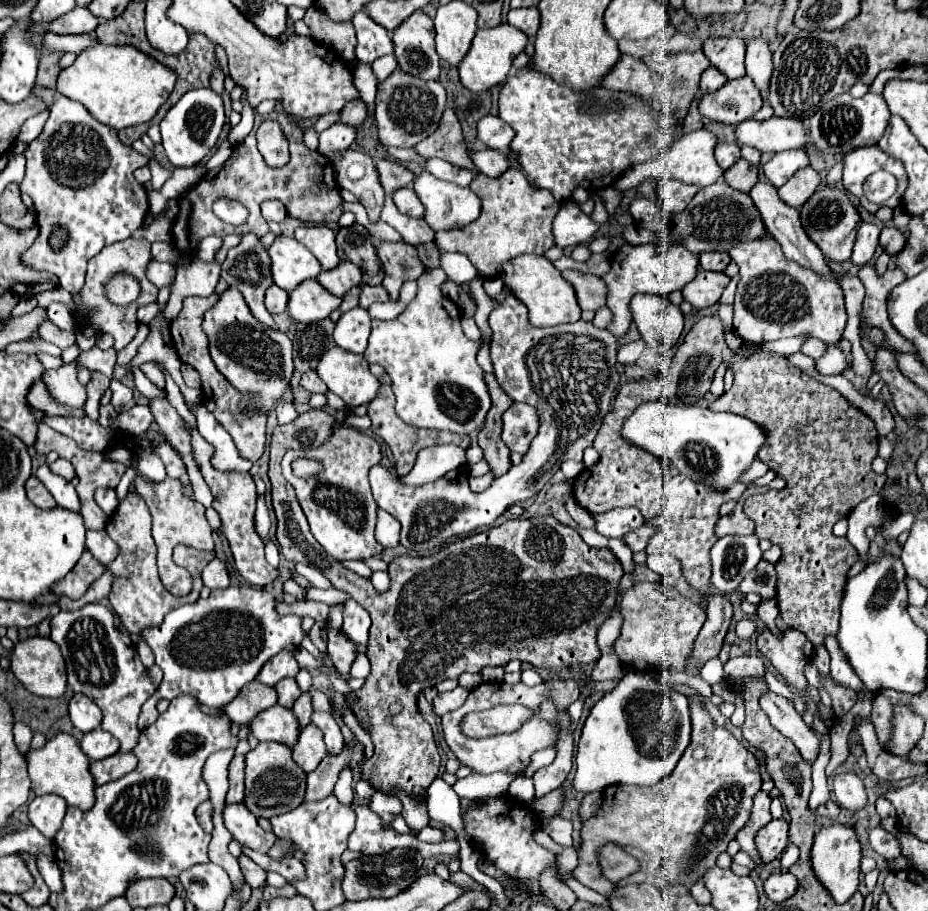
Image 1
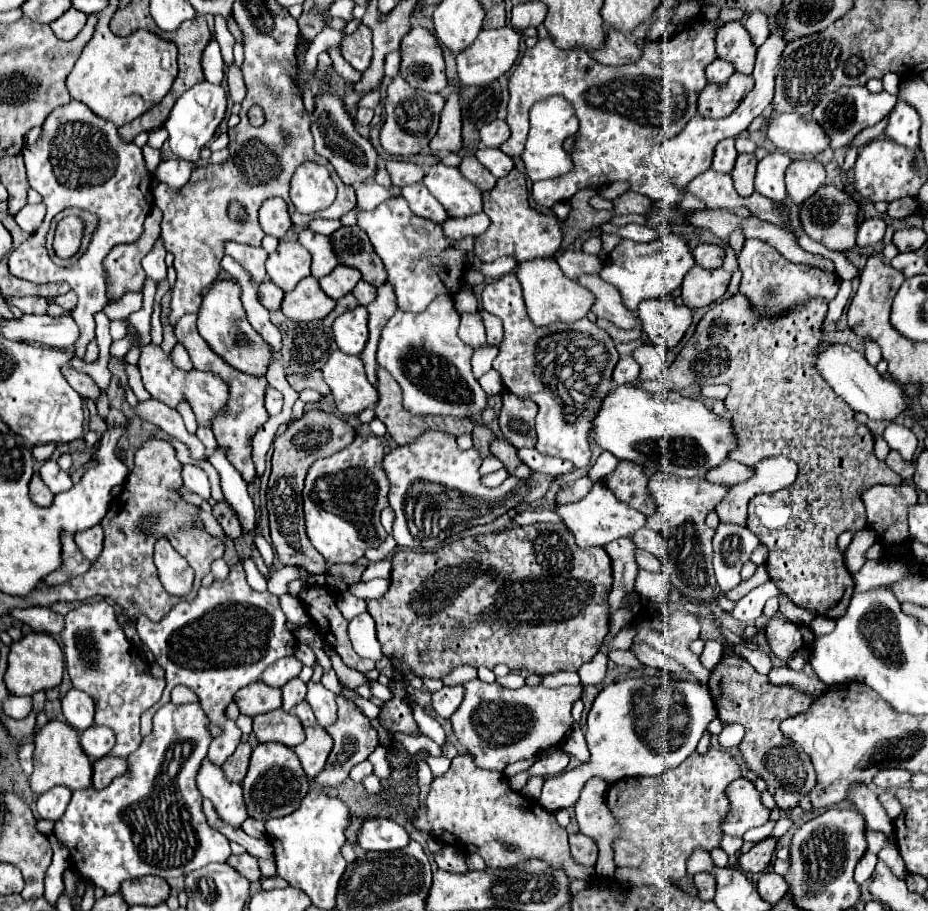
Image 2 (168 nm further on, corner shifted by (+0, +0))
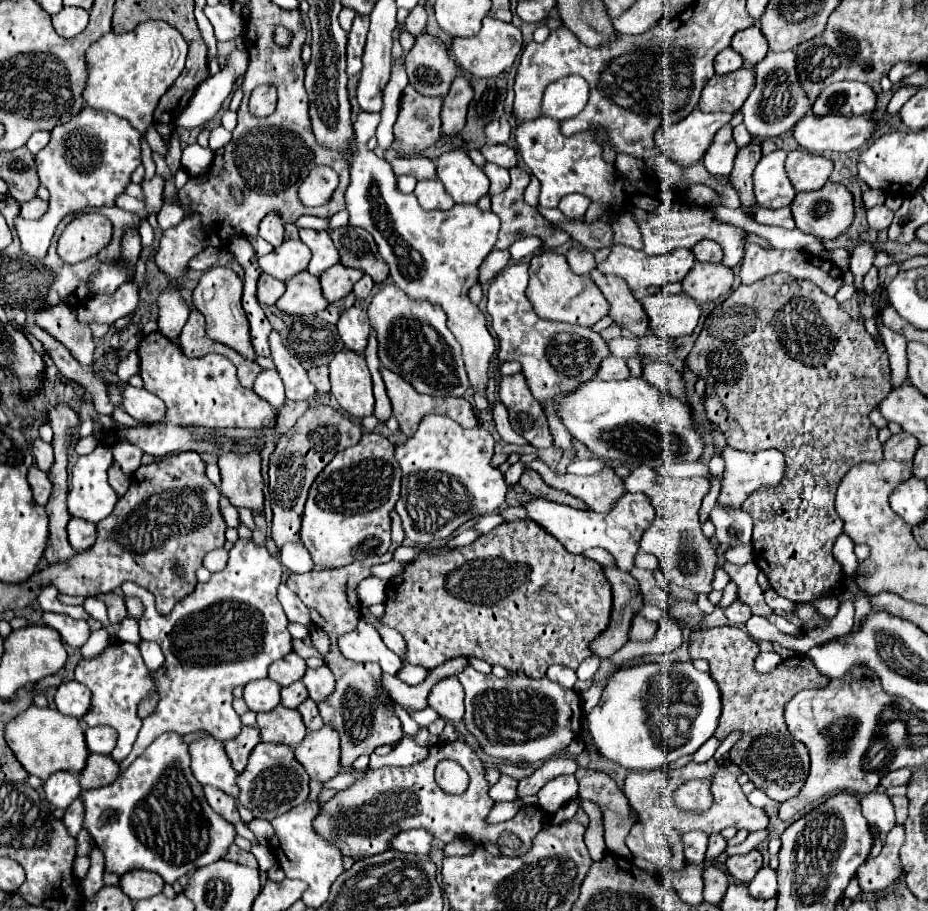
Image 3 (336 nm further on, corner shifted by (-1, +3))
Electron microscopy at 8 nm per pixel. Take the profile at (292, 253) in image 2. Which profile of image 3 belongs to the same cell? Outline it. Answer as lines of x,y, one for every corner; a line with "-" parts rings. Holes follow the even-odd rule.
285,240
271,254
261,256
259,266
263,272
271,274
273,278
287,282
291,276
307,270
309,260
311,260
311,252
301,240

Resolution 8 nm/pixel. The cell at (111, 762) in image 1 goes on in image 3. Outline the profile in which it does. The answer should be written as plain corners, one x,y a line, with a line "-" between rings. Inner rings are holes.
89,754
87,766
81,772
81,788
99,788
111,784
121,772
121,766
111,758
111,756
99,756
99,754

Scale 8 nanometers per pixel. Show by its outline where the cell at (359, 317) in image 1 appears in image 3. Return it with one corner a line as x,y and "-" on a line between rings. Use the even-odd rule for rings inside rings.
351,306
347,312
343,312
343,316
337,322
337,330
341,340
345,342
345,348
353,350
353,352
363,352
363,348
367,346
367,336
371,332
369,326
369,316
365,310
361,310
359,306

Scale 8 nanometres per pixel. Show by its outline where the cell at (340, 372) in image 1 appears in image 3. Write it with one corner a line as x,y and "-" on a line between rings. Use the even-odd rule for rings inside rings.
341,350
329,362
331,376
331,394
337,398
337,404
355,418
365,418
373,414
373,390
371,390
371,374
365,364
363,354
355,354
351,350

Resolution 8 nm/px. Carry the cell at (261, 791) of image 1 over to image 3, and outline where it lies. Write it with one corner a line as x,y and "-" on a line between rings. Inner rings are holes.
259,742
249,756
247,768
237,776
237,784
241,792
239,802
265,820
273,820
289,808
303,804
309,794
309,776
303,764
295,758
293,750
285,744

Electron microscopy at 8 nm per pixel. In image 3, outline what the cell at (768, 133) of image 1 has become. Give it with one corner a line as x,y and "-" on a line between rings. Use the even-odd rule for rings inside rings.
807,112
795,126
795,142
813,154
849,152
857,150
875,130
875,120
871,116
853,116
851,120
843,116
817,116

